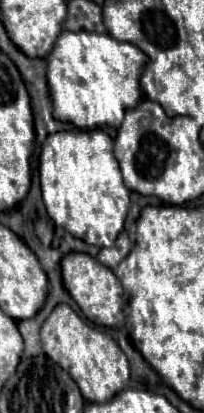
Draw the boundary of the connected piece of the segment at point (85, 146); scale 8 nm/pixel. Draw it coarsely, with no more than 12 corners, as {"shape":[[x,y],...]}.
{"shape":[[105,131],[47,135],[47,215],[115,243],[129,189]]}

